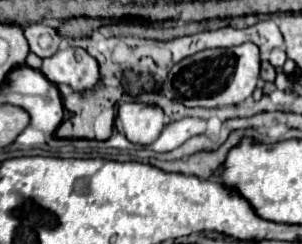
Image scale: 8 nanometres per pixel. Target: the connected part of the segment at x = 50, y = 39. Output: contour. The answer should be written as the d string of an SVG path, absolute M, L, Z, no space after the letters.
M31 23L23 29L25 33L25 39L27 39L27 45L29 49L39 55L39 57L49 57L57 51L57 45L61 41L59 33L53 29L53 27L47 27L47 25L39 25L39 23Z

